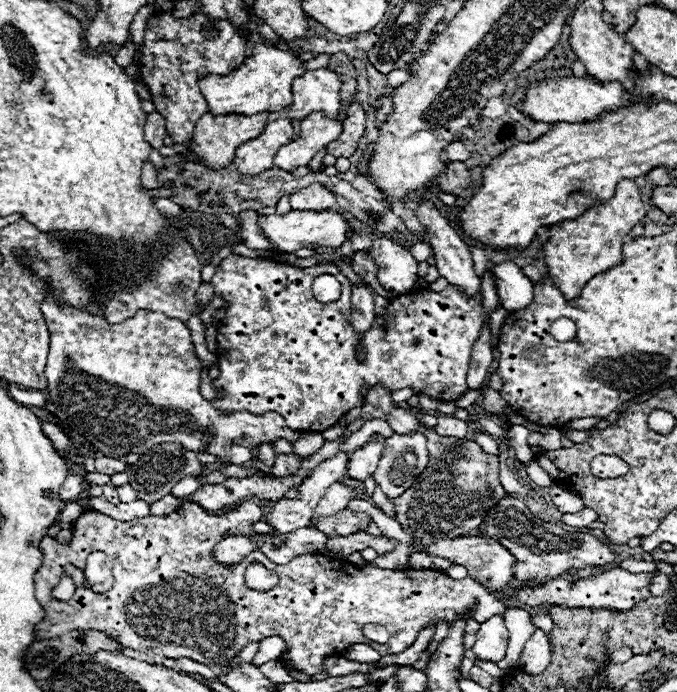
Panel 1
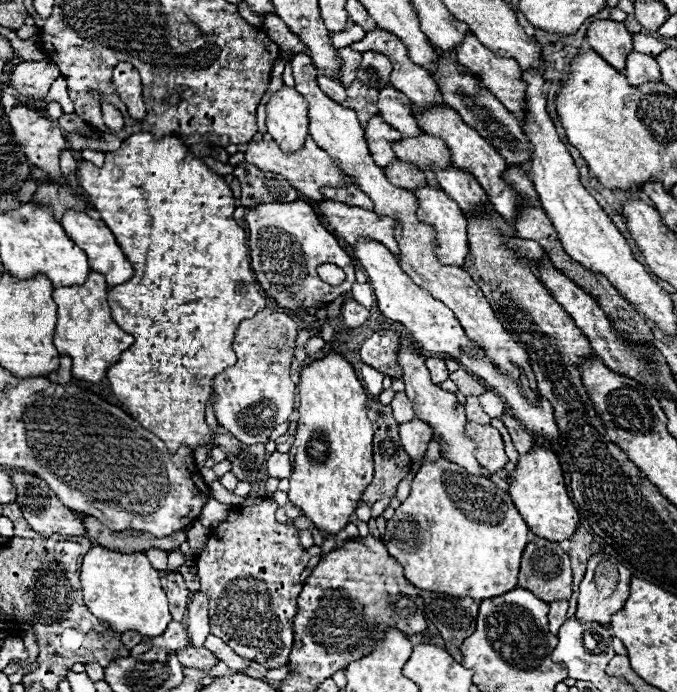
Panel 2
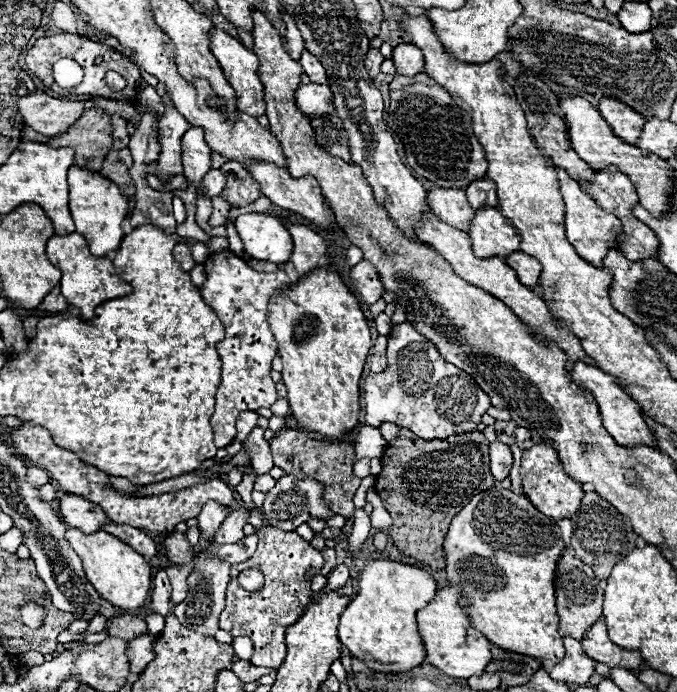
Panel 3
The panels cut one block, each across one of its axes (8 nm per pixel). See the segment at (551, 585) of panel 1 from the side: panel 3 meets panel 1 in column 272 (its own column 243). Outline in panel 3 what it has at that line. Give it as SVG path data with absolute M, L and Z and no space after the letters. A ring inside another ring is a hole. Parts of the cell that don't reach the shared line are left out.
M262 528L258 534L258 548L254 556L238 566L230 568L230 584L226 590L226 608L220 614L220 628L232 636L248 636L254 644L250 662L254 666L280 668L286 656L284 630L286 626L298 622L302 610L310 604L312 590L310 580L320 574L324 564L322 554L314 550L296 532L284 532L278 528ZM258 568L264 574L264 586L256 592L248 592L238 584L238 574L242 570Z

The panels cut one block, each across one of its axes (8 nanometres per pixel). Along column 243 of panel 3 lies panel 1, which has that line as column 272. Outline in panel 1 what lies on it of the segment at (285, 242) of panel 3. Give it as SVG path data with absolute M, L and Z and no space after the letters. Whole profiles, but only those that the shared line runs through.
M292 210L284 216L278 214L270 214L270 216L258 216L258 224L262 226L264 234L282 250L292 254L294 250L300 248L320 248L320 246L328 246L328 248L340 248L348 236L348 232L352 232L348 220L334 212L334 210L324 210L324 212L316 212L316 210Z

